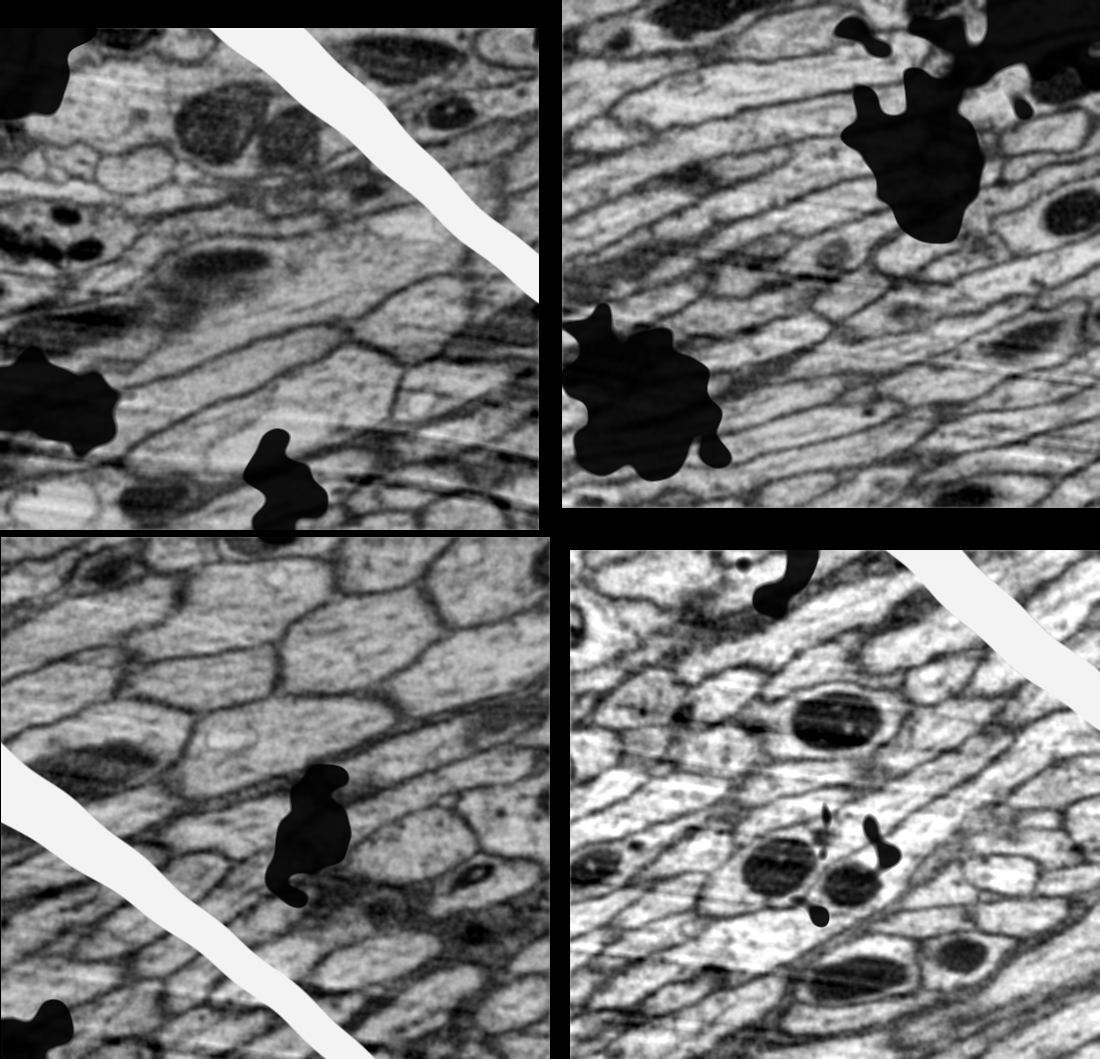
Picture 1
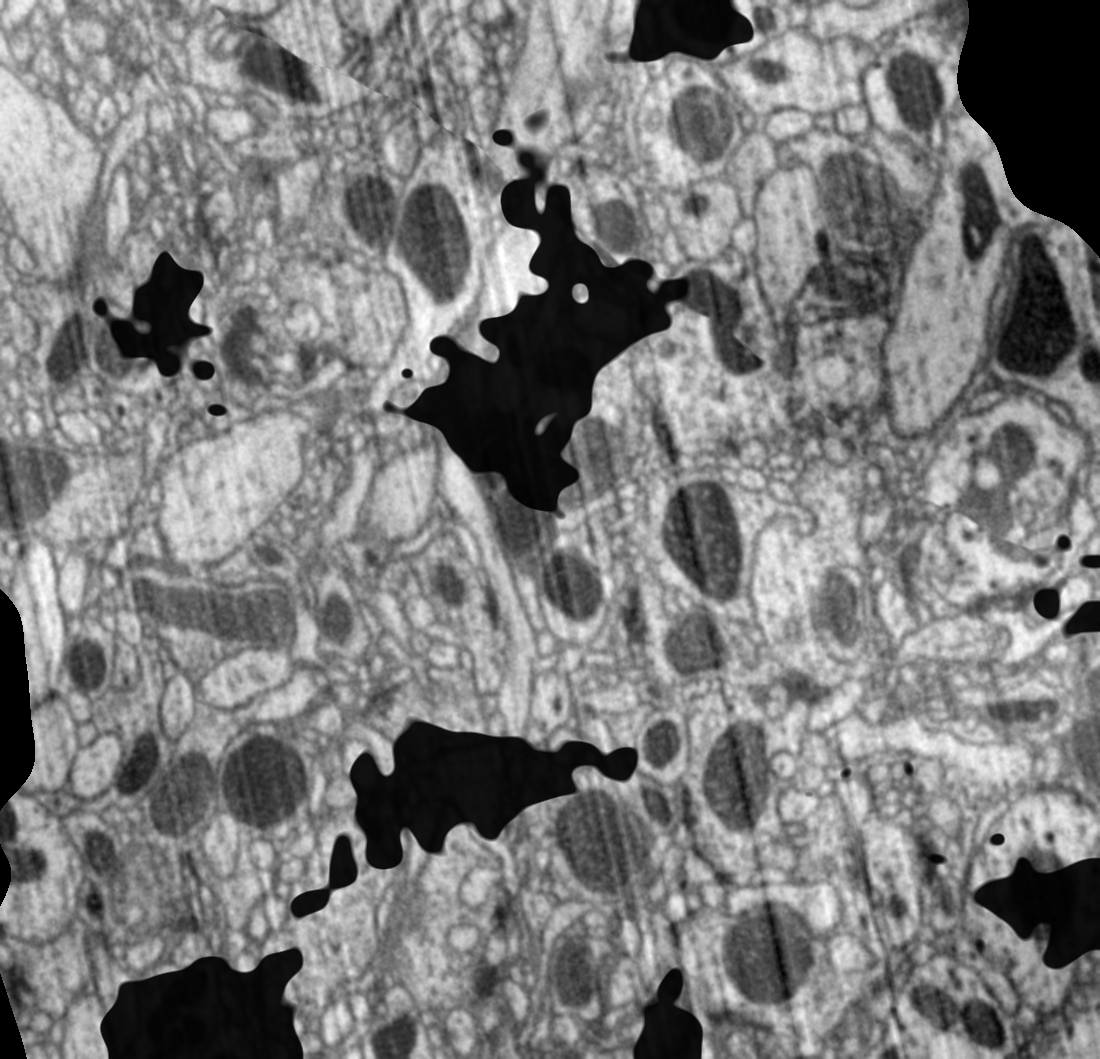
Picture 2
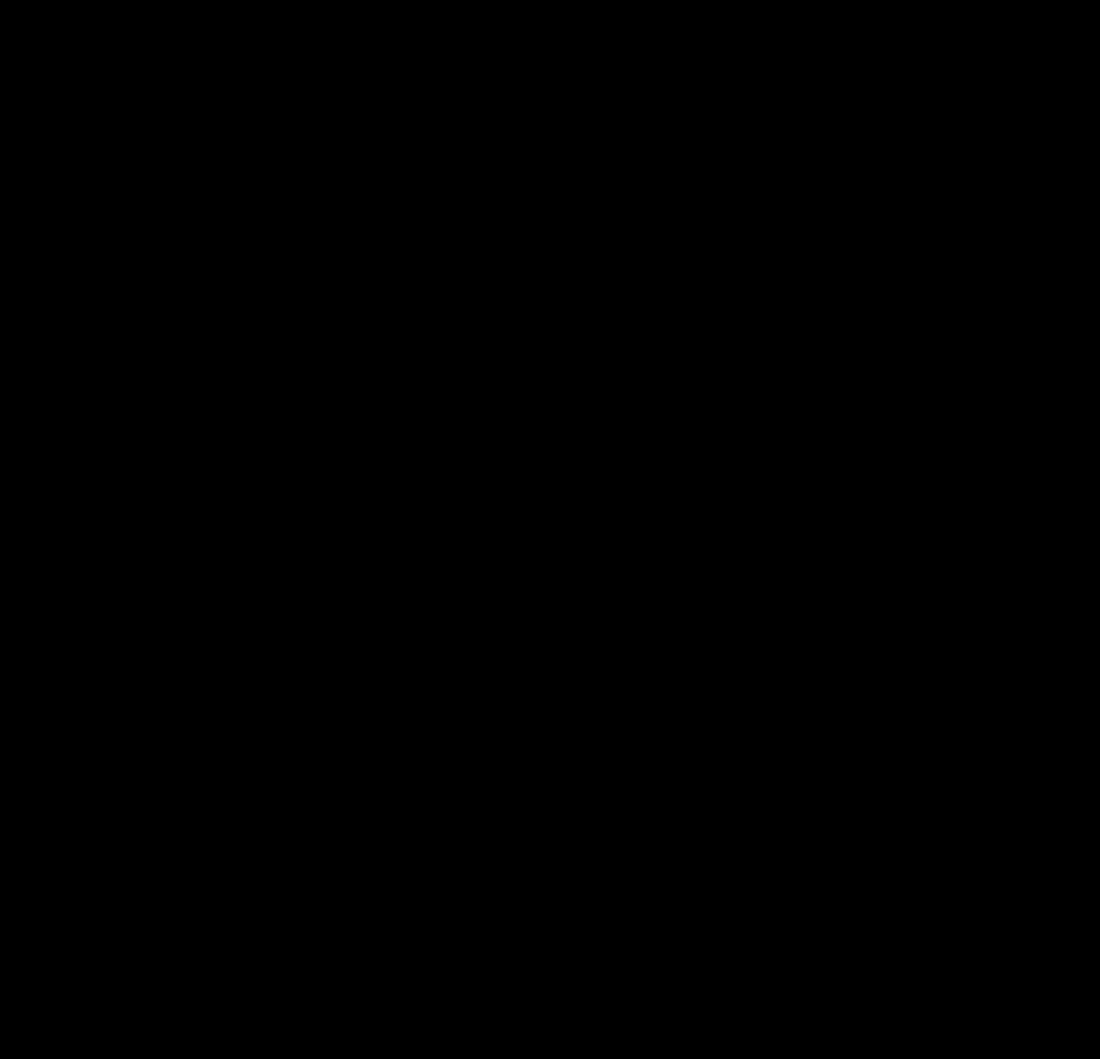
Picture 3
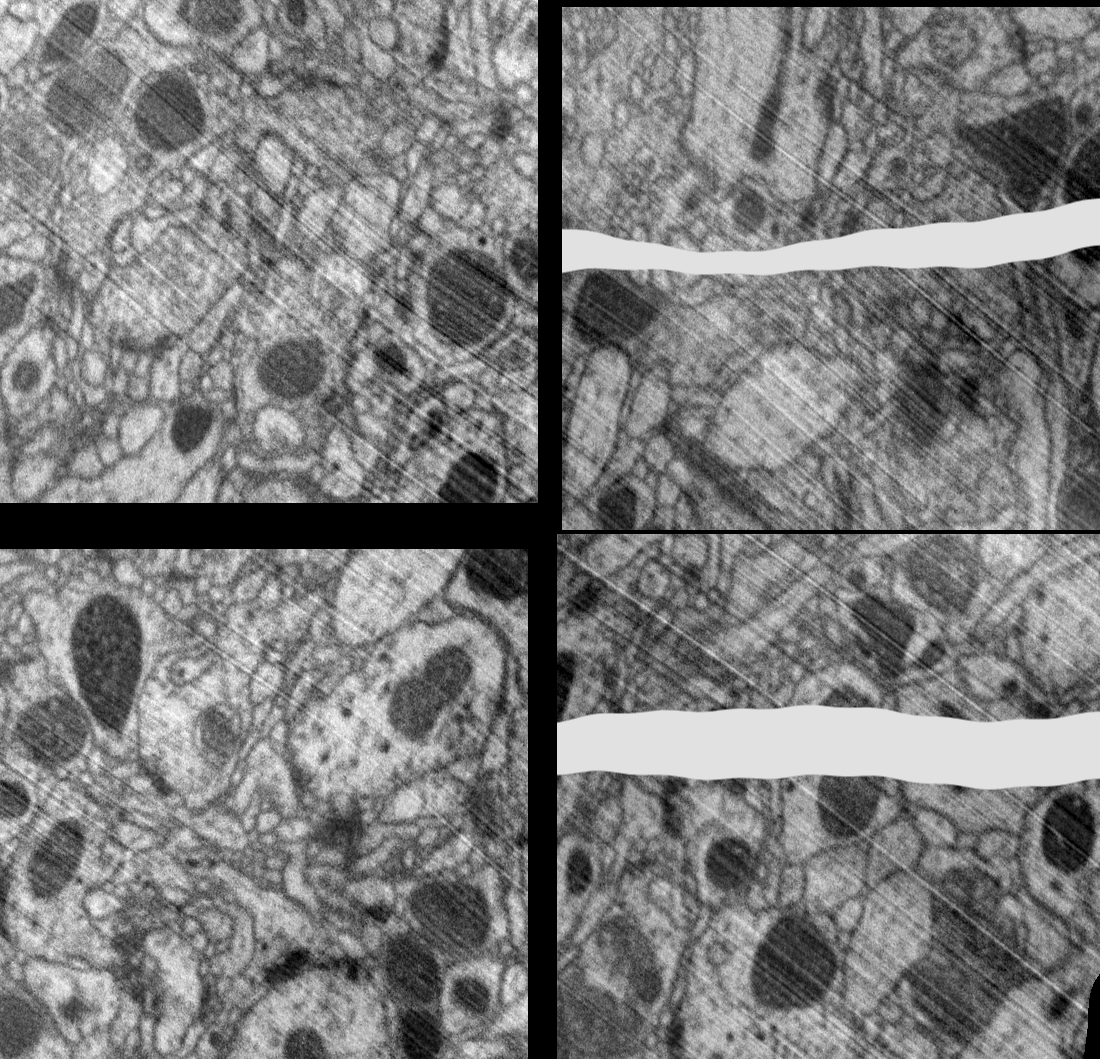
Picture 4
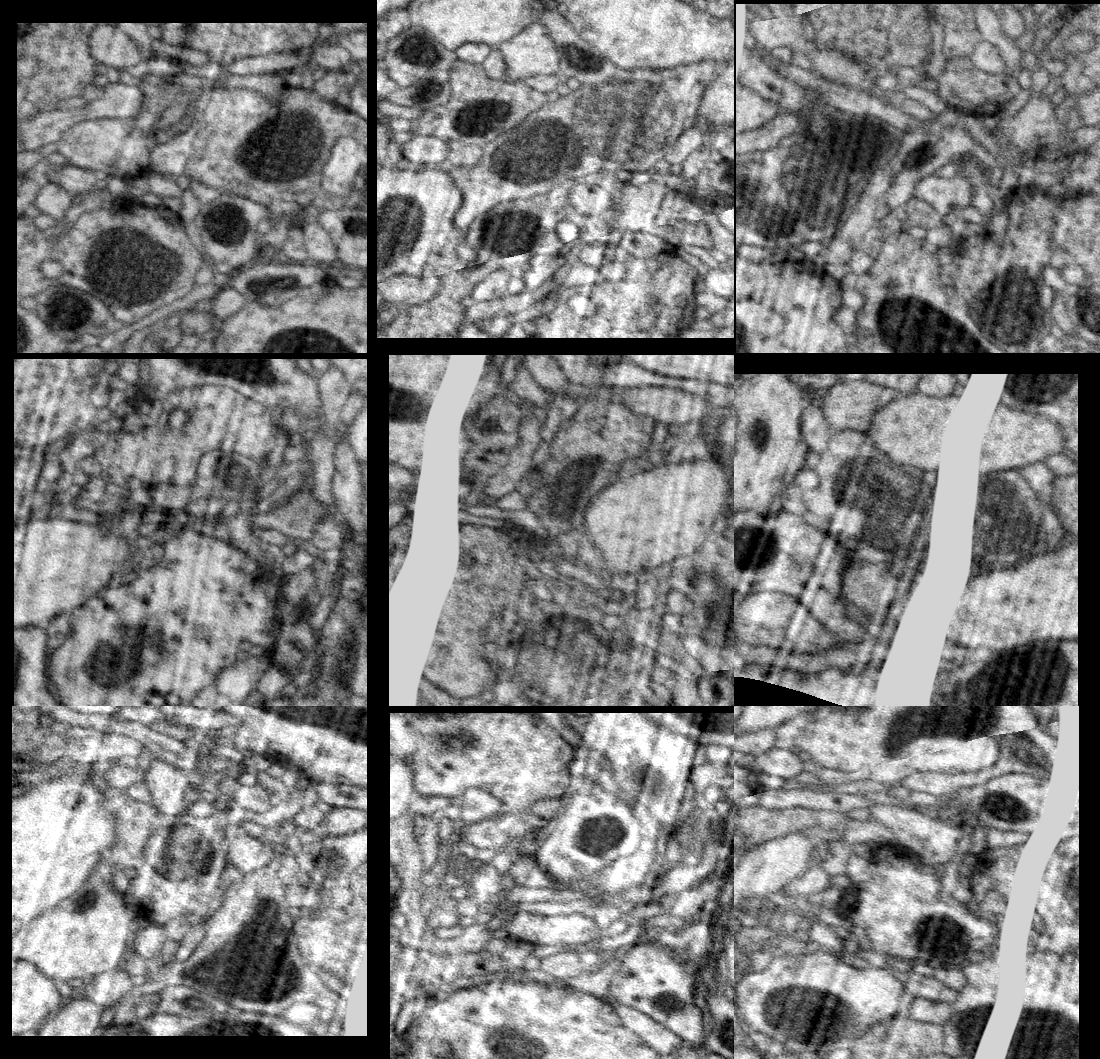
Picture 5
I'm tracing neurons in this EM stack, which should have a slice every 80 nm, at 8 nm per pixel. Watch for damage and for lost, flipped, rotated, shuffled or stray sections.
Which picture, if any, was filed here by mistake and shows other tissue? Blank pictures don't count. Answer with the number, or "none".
1

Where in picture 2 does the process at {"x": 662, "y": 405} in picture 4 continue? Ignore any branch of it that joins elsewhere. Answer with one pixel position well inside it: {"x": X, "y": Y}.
{"x": 71, "y": 579}

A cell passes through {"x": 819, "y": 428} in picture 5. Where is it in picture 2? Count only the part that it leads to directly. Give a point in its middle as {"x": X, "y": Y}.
{"x": 780, "y": 125}

